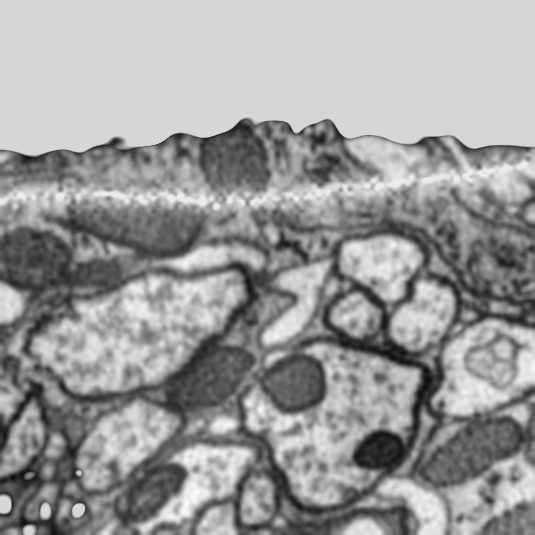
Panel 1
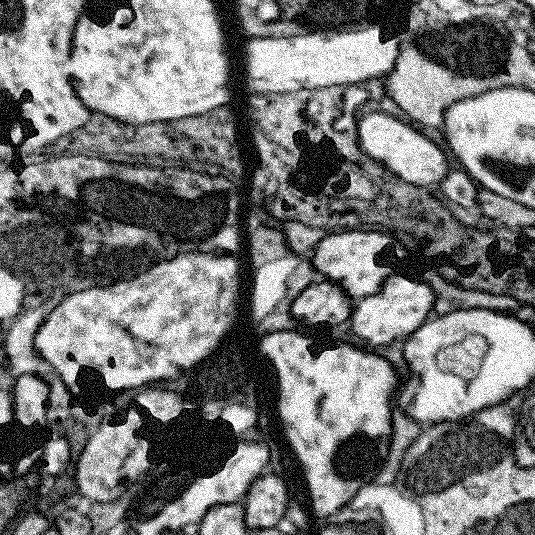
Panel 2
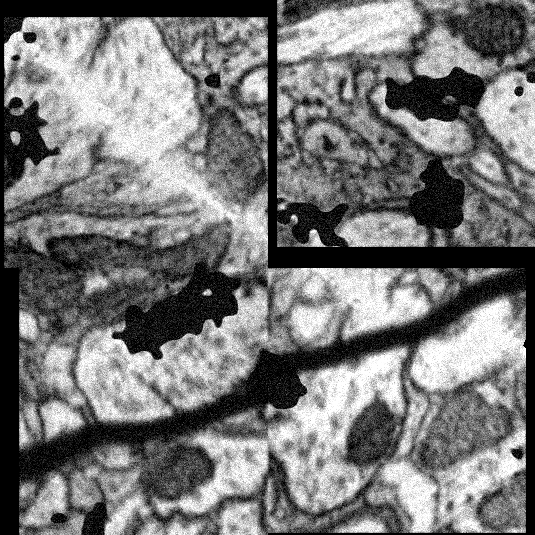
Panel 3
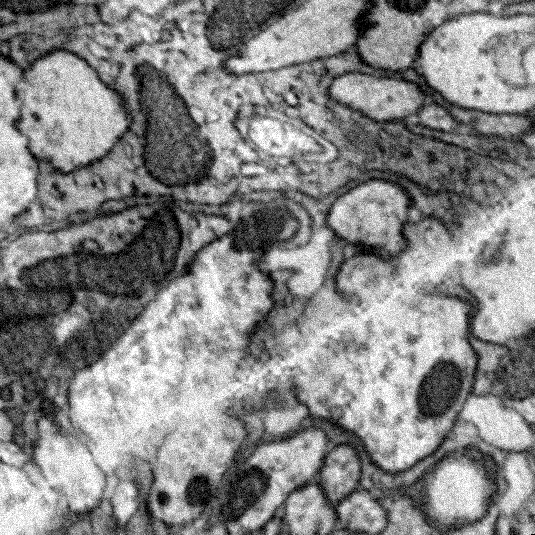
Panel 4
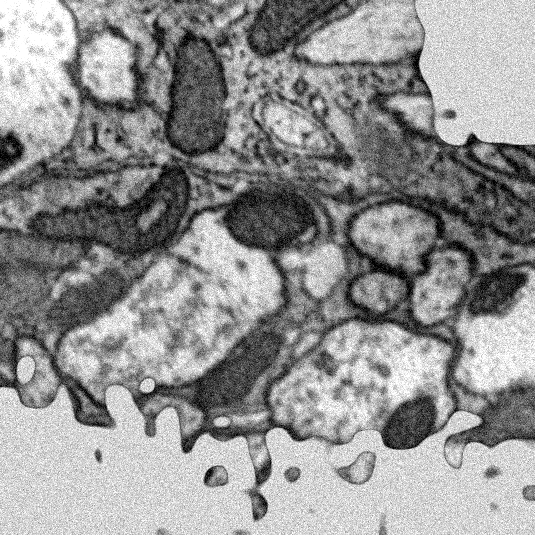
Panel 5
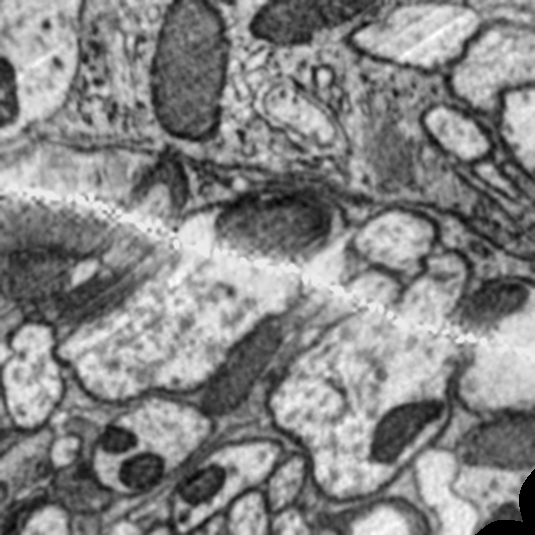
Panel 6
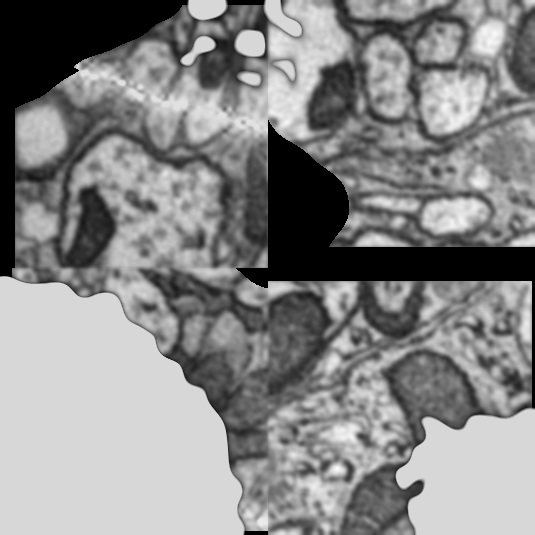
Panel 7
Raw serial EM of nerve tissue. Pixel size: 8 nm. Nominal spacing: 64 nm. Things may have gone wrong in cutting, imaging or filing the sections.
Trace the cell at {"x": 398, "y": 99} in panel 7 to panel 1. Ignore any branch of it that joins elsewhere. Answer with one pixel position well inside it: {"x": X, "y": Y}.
{"x": 423, "y": 321}

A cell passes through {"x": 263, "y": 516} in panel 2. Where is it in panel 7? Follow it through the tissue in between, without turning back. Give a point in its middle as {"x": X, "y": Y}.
{"x": 163, "y": 118}

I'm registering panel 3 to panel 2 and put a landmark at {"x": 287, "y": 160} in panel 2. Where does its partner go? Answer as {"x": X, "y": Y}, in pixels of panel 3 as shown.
{"x": 290, "y": 143}

